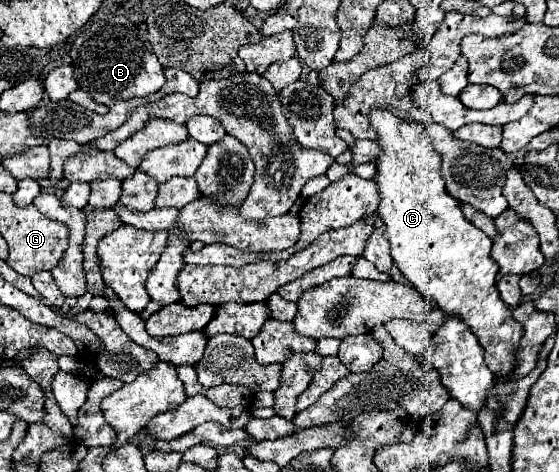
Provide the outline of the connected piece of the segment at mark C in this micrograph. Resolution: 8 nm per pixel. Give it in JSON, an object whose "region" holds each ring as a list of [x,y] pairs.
{"region":[[[379,109],[369,113],[371,127],[379,133],[379,145],[383,147],[383,153],[377,161],[377,185],[381,193],[379,203],[379,217],[385,223],[385,237],[391,243],[391,257],[393,263],[399,267],[403,277],[427,299],[433,299],[439,309],[449,317],[459,317],[479,339],[479,343],[485,349],[485,363],[495,373],[497,379],[507,379],[515,369],[515,355],[517,345],[523,337],[521,323],[517,323],[511,315],[511,309],[501,301],[499,289],[497,289],[497,263],[491,259],[491,245],[493,241],[475,225],[471,225],[459,207],[459,201],[455,201],[443,185],[443,179],[439,175],[441,157],[435,153],[427,133],[421,125],[411,125],[401,119],[397,119],[391,111]]]}

